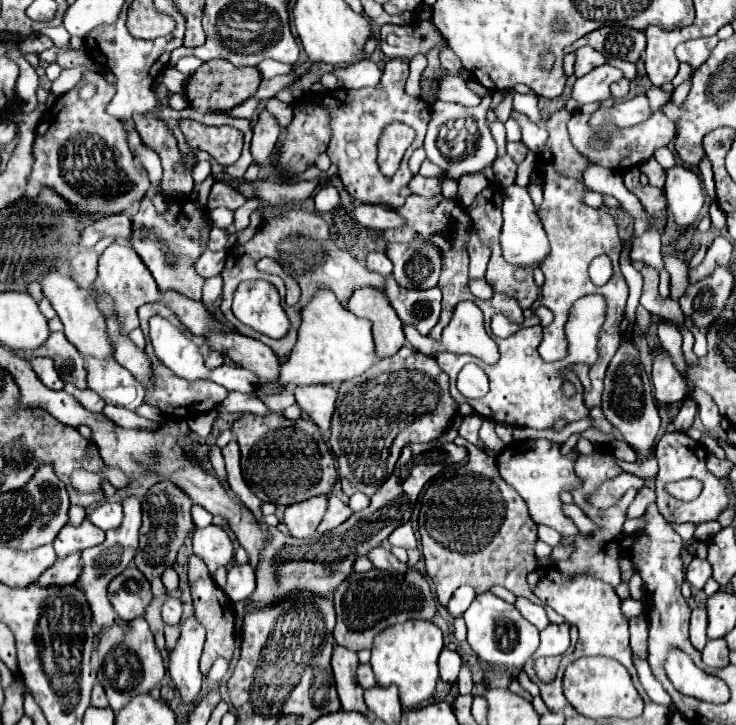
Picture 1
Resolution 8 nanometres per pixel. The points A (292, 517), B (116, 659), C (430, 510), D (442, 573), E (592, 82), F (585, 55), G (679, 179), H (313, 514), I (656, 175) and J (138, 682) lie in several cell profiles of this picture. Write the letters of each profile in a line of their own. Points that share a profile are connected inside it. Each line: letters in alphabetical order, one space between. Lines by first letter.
A H
B J
C D
E
F
G
I

